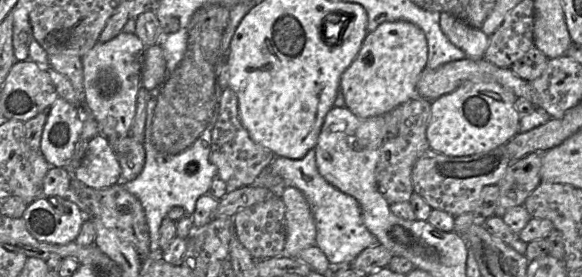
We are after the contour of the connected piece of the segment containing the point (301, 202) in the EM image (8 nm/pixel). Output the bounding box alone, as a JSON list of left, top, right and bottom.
[282,187,316,258]

